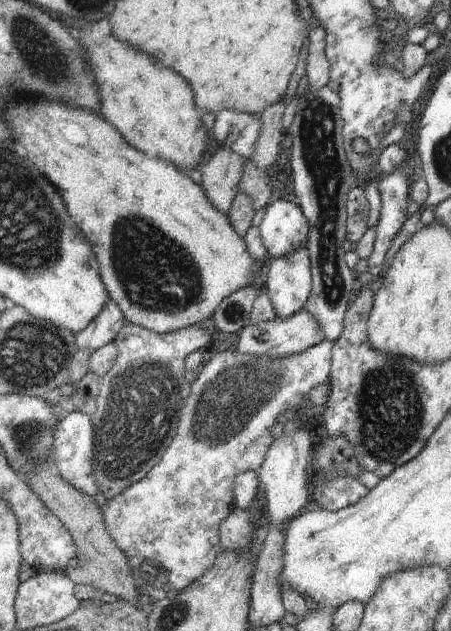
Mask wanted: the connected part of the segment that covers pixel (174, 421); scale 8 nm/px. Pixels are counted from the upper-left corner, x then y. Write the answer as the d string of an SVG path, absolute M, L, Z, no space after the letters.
M203 322L194 323L177 331L157 333L136 323L128 323L120 329L115 341L117 355L110 370L101 378L96 412L91 416L93 424L92 466L98 490L109 501L124 492L131 484L142 480L155 467L176 436L181 410L191 391L191 384L184 377L185 358L194 351L208 346L212 340Z

